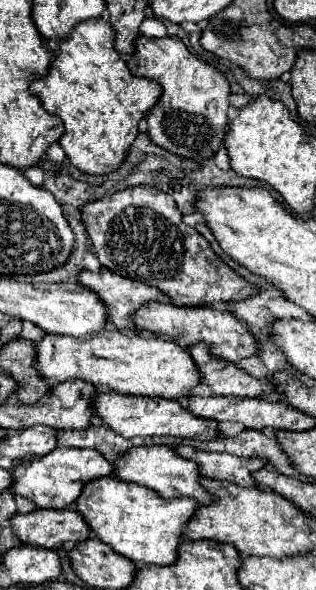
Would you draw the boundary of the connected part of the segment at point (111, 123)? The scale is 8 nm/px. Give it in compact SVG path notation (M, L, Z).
M90 18L76 24L70 36L58 42L60 50L52 58L46 76L34 78L32 80L34 84L30 84L30 92L42 100L44 108L62 118L64 134L60 138L60 146L66 152L68 160L78 170L88 174L108 174L120 166L128 146L138 134L138 120L144 118L144 112L148 112L156 104L162 92L162 88L156 82L134 76L114 50L112 42L114 42L114 30L102 18Z

